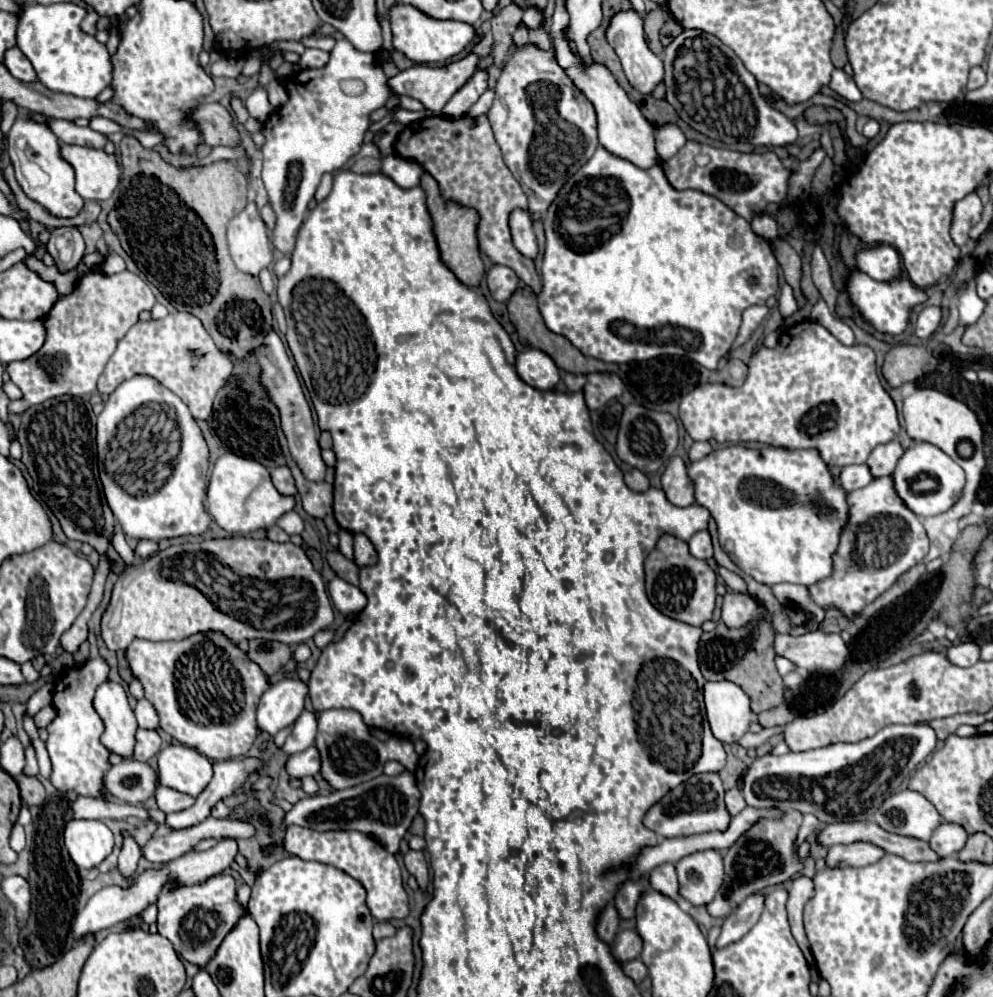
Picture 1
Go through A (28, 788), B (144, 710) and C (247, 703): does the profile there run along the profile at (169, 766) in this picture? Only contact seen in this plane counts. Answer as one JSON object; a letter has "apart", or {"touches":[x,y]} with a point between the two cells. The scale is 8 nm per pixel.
{"A":"apart","B":"apart","C":{"touches":[195,750]}}

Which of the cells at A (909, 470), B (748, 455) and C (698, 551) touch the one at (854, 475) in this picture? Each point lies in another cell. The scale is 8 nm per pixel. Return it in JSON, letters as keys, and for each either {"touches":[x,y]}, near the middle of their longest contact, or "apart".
{"A":"apart","B":{"touches":[840,485]},"C":"apart"}

